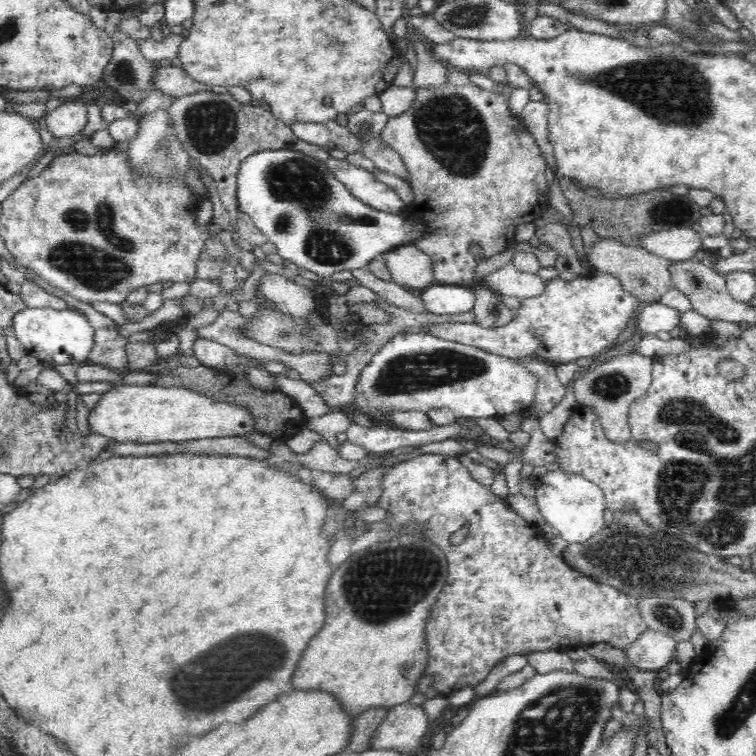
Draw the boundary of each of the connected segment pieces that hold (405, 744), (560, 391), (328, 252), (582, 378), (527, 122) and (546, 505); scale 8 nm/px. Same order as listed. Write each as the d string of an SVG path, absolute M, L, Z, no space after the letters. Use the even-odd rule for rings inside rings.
M403 703L390 708L384 721L372 736L371 749L397 749L411 752L420 745L420 740L431 726L421 706Z
M526 356L526 358L522 358L522 363L526 365L526 370L539 378L532 406L535 407L535 412L538 414L536 418L540 418L550 412L564 398L568 386L564 387L560 383L556 377L556 366L546 360L541 360L536 356Z
M293 149L264 150L247 156L238 169L235 198L240 211L250 217L258 231L267 237L267 241L276 245L280 256L291 261L293 266L303 267L321 277L364 268L376 256L384 255L402 245L415 244L432 231L420 218L371 208L358 200L326 168L323 161L302 152L294 152Z
M632 353L614 357L608 361L595 363L588 371L575 376L571 383L577 404L591 408L602 423L608 439L622 443L630 440L631 430L628 425L630 404L646 394L652 382L652 364L655 358Z
M528 101L521 111L520 118L526 130L536 139L543 157L551 162L551 142L549 139L549 106L543 101Z
M558 469L540 476L535 496L540 514L569 543L590 540L604 526L605 498L602 490L582 475Z

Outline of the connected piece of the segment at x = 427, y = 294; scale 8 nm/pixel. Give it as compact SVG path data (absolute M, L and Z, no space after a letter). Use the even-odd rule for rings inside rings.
M438 285L426 287L420 295L425 310L436 316L452 316L470 312L479 304L477 290L457 285Z

